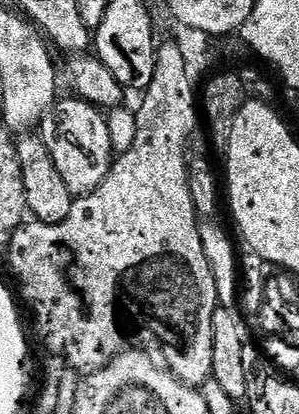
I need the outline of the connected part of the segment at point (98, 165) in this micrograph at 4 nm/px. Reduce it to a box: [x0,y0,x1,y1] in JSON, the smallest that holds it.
[38,100,114,195]

